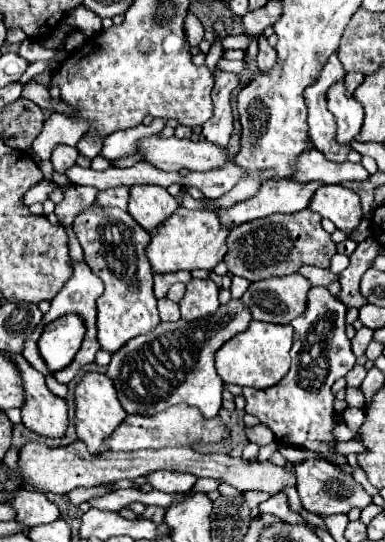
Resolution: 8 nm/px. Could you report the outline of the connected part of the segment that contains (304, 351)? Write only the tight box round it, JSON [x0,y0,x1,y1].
[242,288,356,452]

